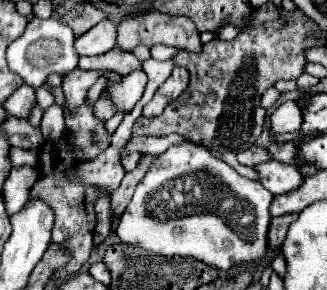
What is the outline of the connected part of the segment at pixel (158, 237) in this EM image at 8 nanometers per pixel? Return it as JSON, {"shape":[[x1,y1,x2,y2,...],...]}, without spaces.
{"shape":[[185,140,169,146,167,152,153,158,145,178,139,182,129,206,121,216,119,238,125,244,133,244,155,254,193,256,219,270,231,270,235,264,249,264,265,256,271,202,273,194,265,190,261,182,237,174,227,162,213,156,209,148]]}

